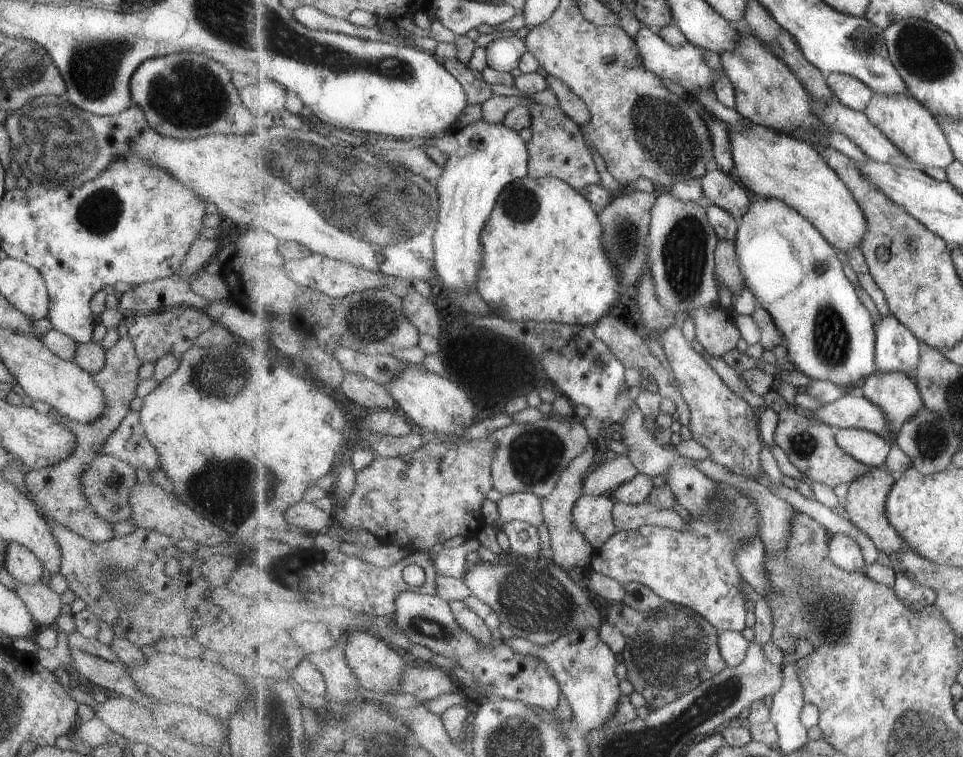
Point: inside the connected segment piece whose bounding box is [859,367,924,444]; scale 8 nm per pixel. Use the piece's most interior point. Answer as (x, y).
(898, 393)

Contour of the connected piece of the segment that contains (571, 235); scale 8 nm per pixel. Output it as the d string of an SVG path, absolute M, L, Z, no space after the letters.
M551 176L539 179L525 177L507 186L499 196L495 210L493 210L482 234L487 258L485 258L486 270L482 274L482 281L479 282L478 292L485 302L493 308L495 316L509 321L535 321L539 323L551 321L573 326L595 326L603 316L607 316L611 311L611 306L621 298L621 294L617 290L619 288L617 274L615 274L617 268L613 266L611 256L607 254L607 246L603 246L603 222L599 220L599 213L597 208L580 191L575 190L567 182Z

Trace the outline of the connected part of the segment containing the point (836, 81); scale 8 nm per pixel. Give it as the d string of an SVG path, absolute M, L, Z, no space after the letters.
M835 71L827 74L826 79L835 96L856 111L864 111L875 93L867 83L847 73Z

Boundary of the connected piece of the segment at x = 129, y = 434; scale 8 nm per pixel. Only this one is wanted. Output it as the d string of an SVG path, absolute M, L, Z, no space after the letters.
M128 412L113 430L113 434L109 434L107 442L99 448L99 455L101 454L113 456L135 470L159 470L159 456L143 434L139 412Z

